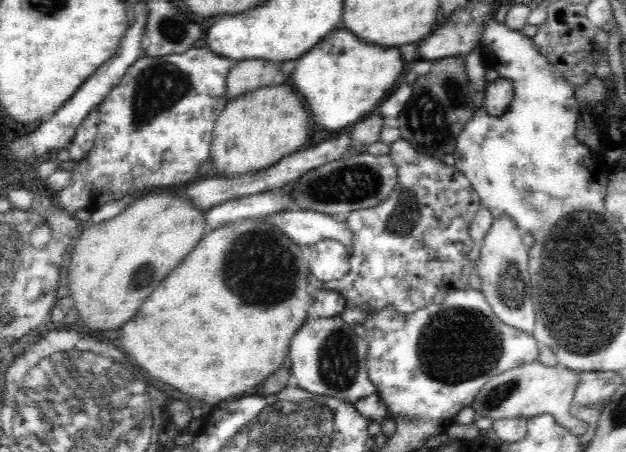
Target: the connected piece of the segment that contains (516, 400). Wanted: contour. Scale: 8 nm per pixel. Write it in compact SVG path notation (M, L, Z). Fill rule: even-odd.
M540 362L527 363L523 367L515 367L502 375L493 377L486 385L483 385L471 403L468 405L479 417L490 419L531 419L537 415L549 414L557 423L562 424L571 433L581 434L587 431L587 424L575 419L570 414L570 403L575 387L577 387L577 374L557 365L557 367L545 367Z

